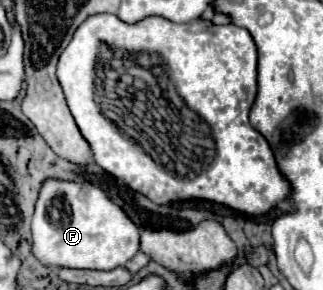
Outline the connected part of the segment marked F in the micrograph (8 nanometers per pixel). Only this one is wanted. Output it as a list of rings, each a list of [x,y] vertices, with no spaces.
[[[43,180],[31,220],[33,254],[45,266],[111,270],[123,266],[139,250],[139,228],[91,182]]]

